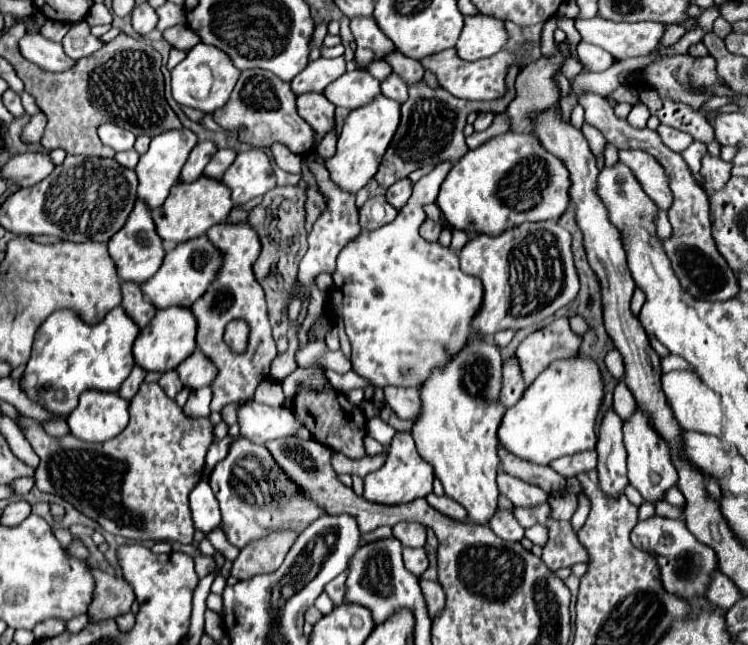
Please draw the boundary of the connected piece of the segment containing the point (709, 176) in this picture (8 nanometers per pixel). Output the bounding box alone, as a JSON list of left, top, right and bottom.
[700,155,732,193]

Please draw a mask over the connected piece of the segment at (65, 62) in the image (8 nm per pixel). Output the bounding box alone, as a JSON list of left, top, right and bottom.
[20,33,76,73]

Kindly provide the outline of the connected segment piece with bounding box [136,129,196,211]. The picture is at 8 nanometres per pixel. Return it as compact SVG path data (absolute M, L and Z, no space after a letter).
M180 129L180 131L166 131L156 135L150 141L150 149L140 155L140 161L136 165L136 175L138 175L138 199L144 201L148 205L150 211L154 211L156 207L160 207L164 203L164 199L168 197L170 187L178 181L180 169L188 159L190 149L196 145L196 135L188 129Z

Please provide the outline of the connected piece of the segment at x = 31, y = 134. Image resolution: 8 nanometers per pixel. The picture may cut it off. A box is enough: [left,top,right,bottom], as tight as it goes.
[22,111,46,143]

